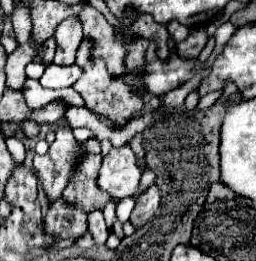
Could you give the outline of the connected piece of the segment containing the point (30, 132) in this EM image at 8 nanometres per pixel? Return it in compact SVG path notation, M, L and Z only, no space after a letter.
M25 120L24 122L20 123L19 129L25 137L33 139L38 137L41 131L41 126L32 120Z

